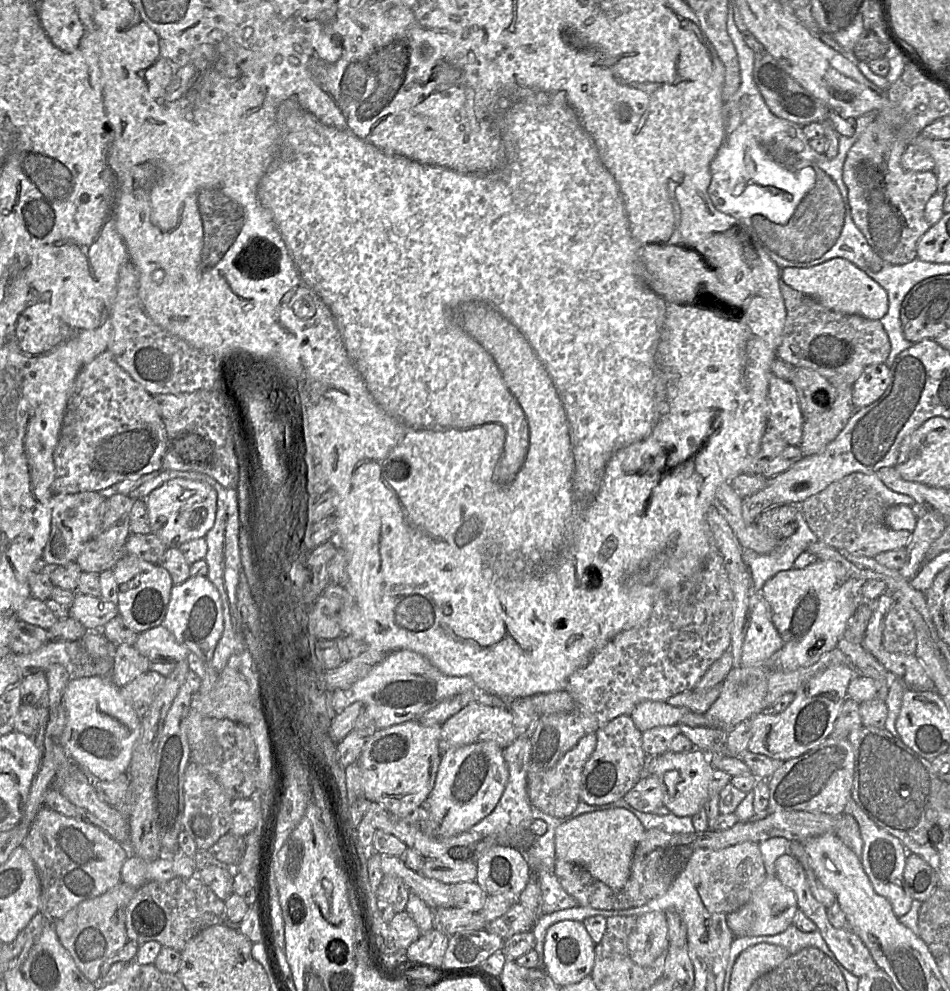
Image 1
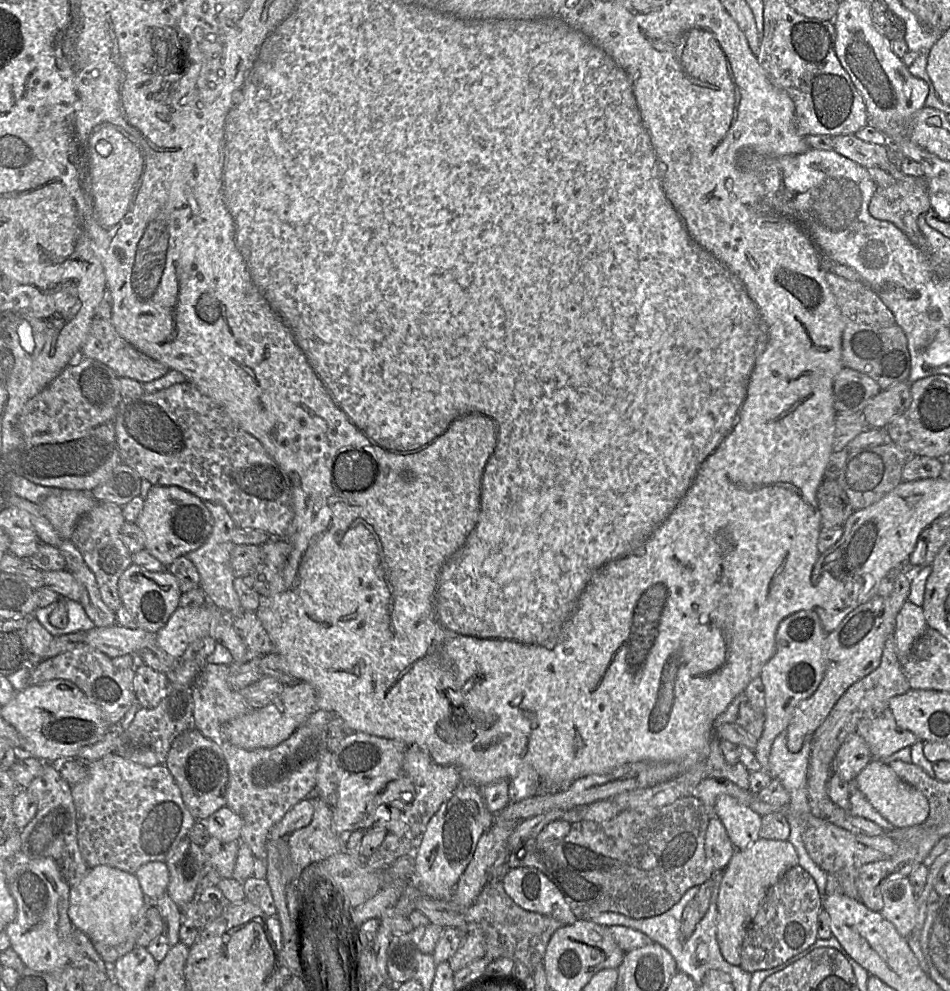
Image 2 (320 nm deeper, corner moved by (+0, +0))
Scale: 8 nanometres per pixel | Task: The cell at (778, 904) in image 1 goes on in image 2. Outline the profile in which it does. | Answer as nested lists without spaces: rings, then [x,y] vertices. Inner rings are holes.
[[[759,839],[747,849],[735,851],[724,870],[717,899],[717,941],[723,958],[730,965],[741,963],[742,943],[767,890],[797,865],[797,852],[788,840]]]

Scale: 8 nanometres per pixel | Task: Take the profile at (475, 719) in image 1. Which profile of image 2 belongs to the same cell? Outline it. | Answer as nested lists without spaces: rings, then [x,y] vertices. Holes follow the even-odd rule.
[[[417,745],[408,746],[403,760],[403,770],[415,787],[416,797],[413,803],[409,806],[391,805],[379,809],[377,820],[369,829],[384,828],[397,836],[417,841],[425,832],[430,819],[441,805],[453,796],[463,780],[455,766],[435,763],[430,754]]]

